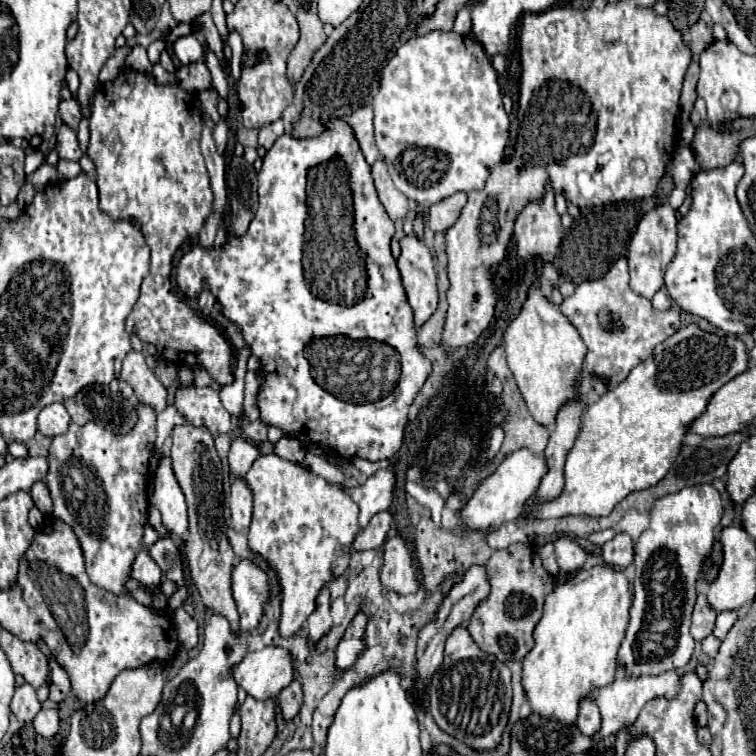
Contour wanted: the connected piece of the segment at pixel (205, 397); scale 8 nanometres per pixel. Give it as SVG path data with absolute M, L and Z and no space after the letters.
M180 385L174 407L182 417L186 417L186 423L192 423L194 427L204 425L214 437L232 429L230 413L222 407L218 391L210 387L200 389L196 385Z

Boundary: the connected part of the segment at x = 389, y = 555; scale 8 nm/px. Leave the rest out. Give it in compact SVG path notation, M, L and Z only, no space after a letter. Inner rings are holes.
M390 537L384 543L384 565L380 569L380 581L384 587L406 595L416 593L416 571L412 567L412 555L402 537Z

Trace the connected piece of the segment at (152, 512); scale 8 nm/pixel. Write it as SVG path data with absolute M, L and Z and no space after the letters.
M150 506L148 509L148 521L150 521L150 525L160 533L160 537L164 537L164 535L168 535L166 531L164 531L164 527L162 527L161 514L160 512Z

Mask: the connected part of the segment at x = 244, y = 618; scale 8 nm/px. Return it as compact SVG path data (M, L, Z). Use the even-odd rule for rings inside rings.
M240 561L232 571L232 595L240 613L240 629L252 631L262 619L262 607L270 597L268 577L252 561Z

